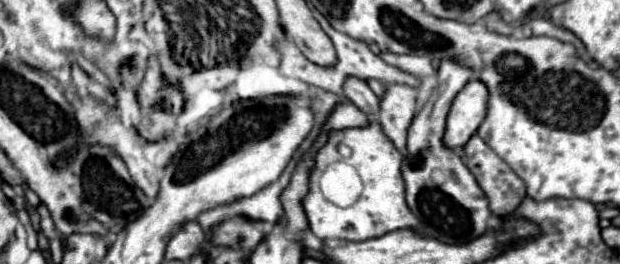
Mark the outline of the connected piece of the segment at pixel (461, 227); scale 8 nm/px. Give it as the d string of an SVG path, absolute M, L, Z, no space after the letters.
M446 59L438 69L438 83L430 93L430 99L420 113L412 119L408 129L408 147L402 163L402 175L406 181L406 201L412 213L420 219L422 225L434 225L430 235L440 241L472 241L488 229L488 199L478 187L472 173L462 163L456 151L450 151L442 145L446 115L452 99L468 83L472 71L460 67L458 63Z

